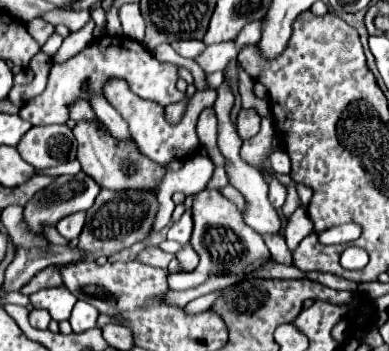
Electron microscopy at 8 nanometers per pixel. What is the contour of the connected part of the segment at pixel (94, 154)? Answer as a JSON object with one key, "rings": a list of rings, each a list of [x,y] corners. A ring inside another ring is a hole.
{"rings":[[[80,120],[74,128],[74,138],[78,140],[78,162],[82,164],[82,172],[86,172],[100,188],[108,190],[156,190],[166,176],[166,170],[146,158],[134,140],[118,140],[106,130],[98,120],[88,122]]]}

